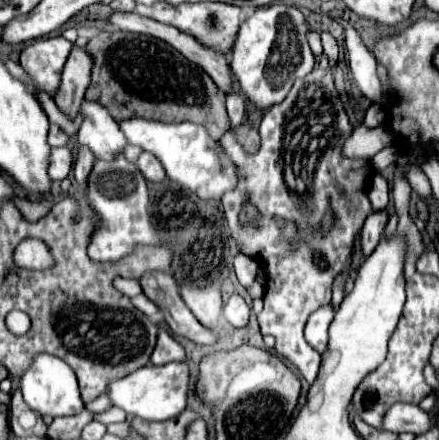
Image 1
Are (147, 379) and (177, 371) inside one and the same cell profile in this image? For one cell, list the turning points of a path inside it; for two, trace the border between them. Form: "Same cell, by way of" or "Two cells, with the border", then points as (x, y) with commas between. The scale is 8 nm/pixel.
Same cell, by way of (167, 372)

